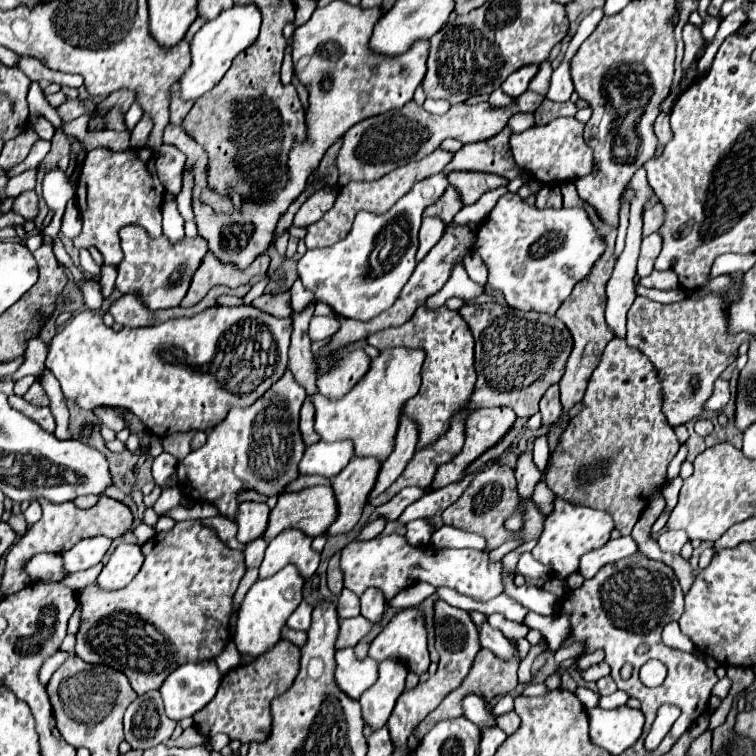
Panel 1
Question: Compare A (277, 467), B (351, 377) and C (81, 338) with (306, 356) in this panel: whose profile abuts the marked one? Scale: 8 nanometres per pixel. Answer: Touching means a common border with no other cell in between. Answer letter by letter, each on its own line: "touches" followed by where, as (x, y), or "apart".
A: touches (297, 381)
B: touches (316, 385)
C: touches (289, 342)

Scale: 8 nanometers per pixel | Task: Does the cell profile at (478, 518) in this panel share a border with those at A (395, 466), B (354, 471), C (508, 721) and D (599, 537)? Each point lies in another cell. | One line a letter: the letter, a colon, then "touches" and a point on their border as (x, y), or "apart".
A: apart
B: apart
C: apart
D: touches (543, 527)

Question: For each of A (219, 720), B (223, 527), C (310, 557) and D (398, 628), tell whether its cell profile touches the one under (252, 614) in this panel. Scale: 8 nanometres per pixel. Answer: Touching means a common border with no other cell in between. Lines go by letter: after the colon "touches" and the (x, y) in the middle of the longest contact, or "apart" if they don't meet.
A: touches (266, 653)
B: apart
C: touches (284, 567)
D: apart

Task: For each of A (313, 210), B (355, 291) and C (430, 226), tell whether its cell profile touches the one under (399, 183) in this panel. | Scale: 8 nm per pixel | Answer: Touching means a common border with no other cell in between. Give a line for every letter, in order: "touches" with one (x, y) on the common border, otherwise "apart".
A: touches (328, 210)
B: touches (374, 213)
C: apart

